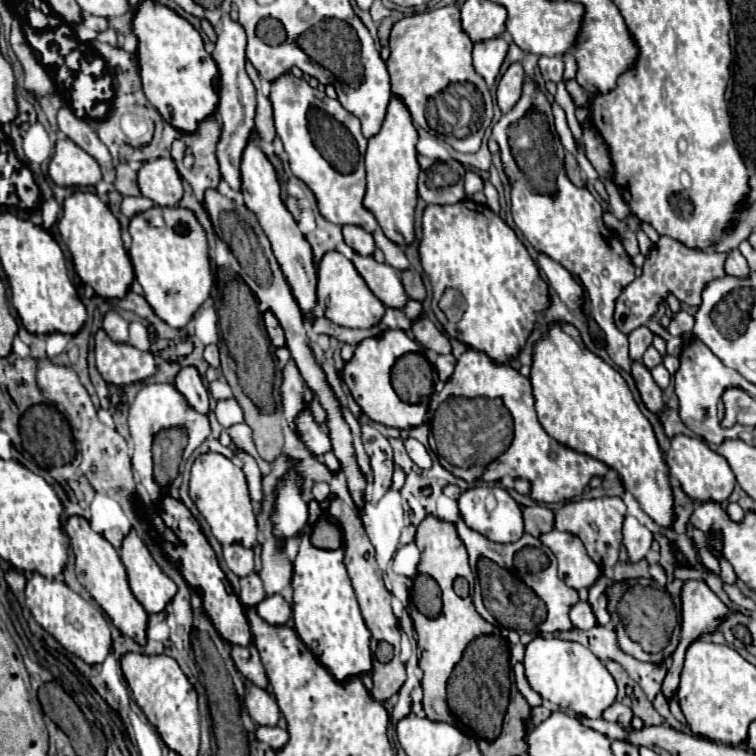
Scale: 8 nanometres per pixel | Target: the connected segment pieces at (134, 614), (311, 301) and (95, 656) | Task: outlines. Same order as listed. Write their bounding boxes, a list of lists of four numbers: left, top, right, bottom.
[[64,517,148,645],[242,143,318,321],[26,573,110,665]]

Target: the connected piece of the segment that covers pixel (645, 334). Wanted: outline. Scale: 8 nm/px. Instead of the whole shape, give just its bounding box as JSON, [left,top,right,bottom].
[628,325,652,361]

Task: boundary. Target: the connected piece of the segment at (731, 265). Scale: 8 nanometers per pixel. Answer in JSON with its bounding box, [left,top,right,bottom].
[726,249,750,277]

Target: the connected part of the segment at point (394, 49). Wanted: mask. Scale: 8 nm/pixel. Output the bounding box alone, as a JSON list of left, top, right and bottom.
[386,5,492,153]

